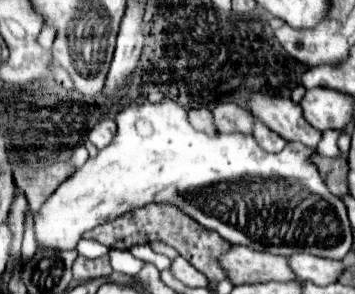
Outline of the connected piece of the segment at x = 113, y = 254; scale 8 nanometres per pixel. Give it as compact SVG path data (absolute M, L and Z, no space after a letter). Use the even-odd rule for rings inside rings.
M110 250L110 262L112 262L112 268L118 270L118 272L124 272L124 274L132 274L136 276L142 268L142 260L134 258L128 250Z

